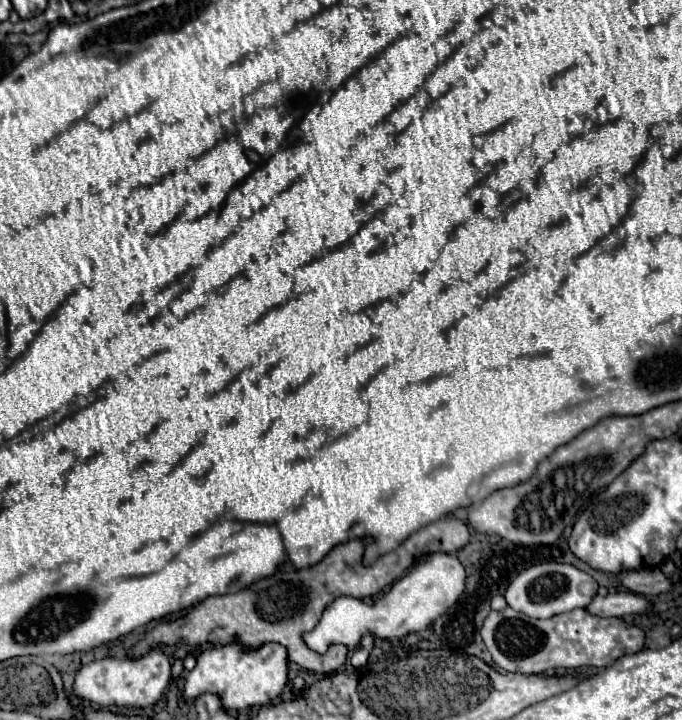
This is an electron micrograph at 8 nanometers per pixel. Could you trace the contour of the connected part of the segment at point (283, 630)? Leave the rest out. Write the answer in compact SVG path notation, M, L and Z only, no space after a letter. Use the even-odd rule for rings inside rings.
M440 519L436 523L430 523L422 529L418 529L414 535L410 535L400 547L396 547L392 553L382 555L374 565L364 567L362 565L362 553L366 543L370 539L354 539L344 545L334 547L318 565L304 569L304 571L294 571L294 573L276 573L274 577L260 579L252 587L238 591L238 593L228 593L228 595L214 595L204 599L202 603L194 605L192 609L176 619L176 621L166 621L158 623L142 641L138 641L130 651L128 657L140 659L146 655L146 651L152 649L152 645L162 647L162 645L204 645L204 643L216 643L216 645L230 645L230 641L238 639L244 649L258 649L266 643L280 643L288 649L288 661L304 667L306 671L318 673L318 675L330 675L336 673L344 661L348 649L342 645L330 647L326 655L318 655L306 647L302 641L304 631L312 631L316 623L322 617L324 607L342 595L364 599L380 593L384 587L390 587L396 579L400 579L410 567L412 561L420 555L428 553L456 553L460 551L470 539L468 527L458 521L458 519Z

